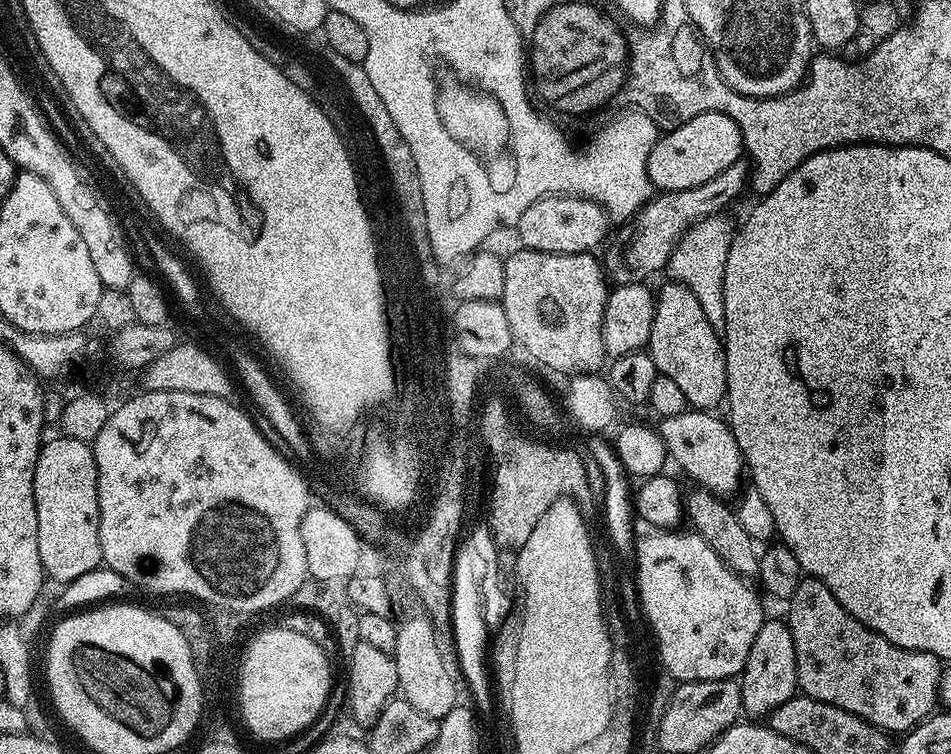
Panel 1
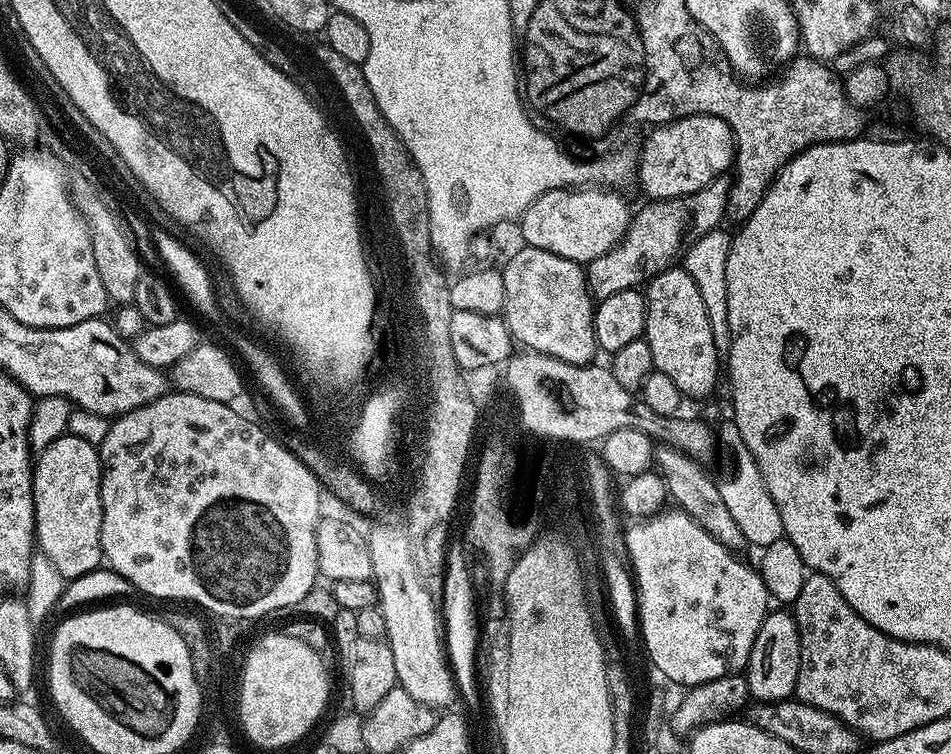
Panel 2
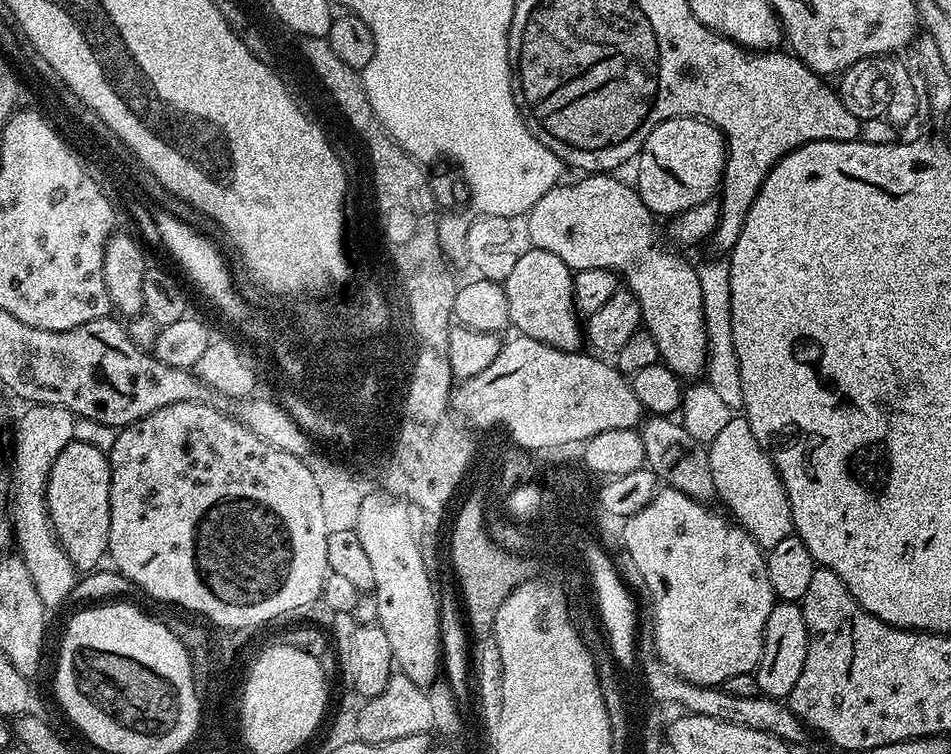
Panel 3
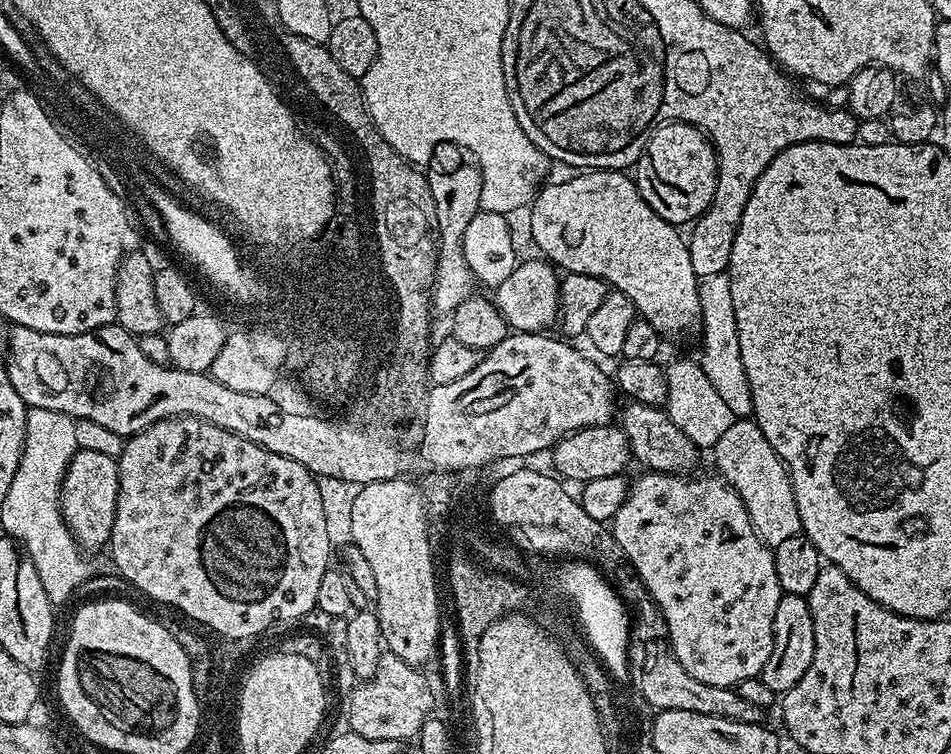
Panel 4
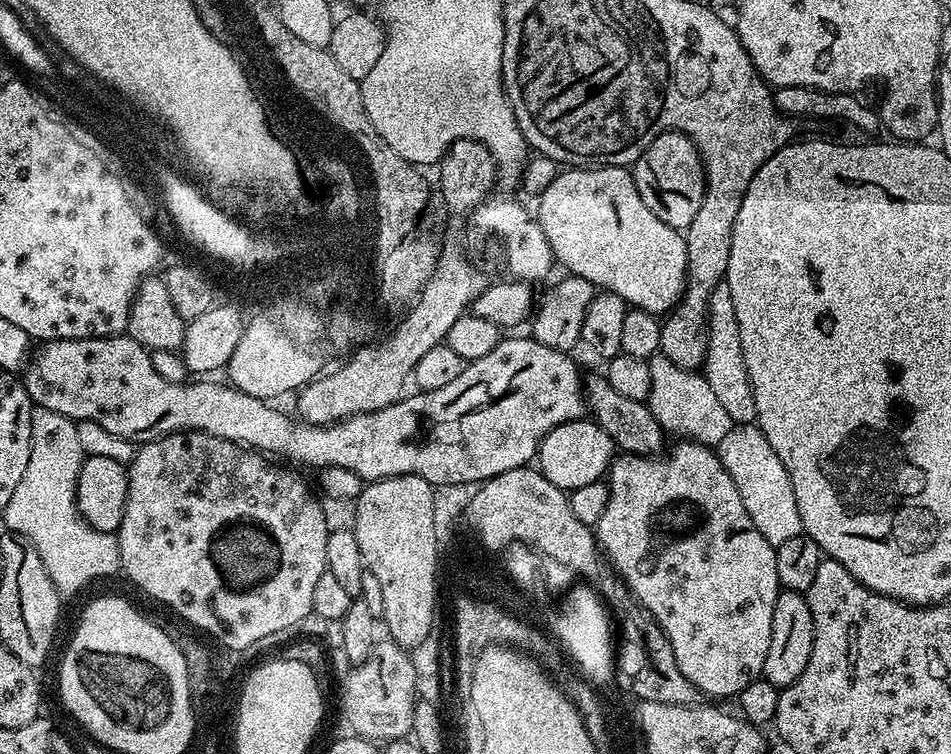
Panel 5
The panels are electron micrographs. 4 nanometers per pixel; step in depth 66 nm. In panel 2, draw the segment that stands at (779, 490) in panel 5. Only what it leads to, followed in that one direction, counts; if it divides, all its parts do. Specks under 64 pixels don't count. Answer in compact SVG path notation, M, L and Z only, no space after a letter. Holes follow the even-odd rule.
M730 418L725 419L726 422L717 429L717 439L724 447L735 446L734 452L734 468L732 474L719 485L722 490L722 498L725 499L729 513L733 515L734 522L742 529L745 541L752 547L763 548L772 542L783 539L784 526L782 524L782 516L778 512L776 504L768 488L766 488L765 479L762 472L758 469L753 455L750 454L747 447L742 442L742 434L738 431L736 422Z

